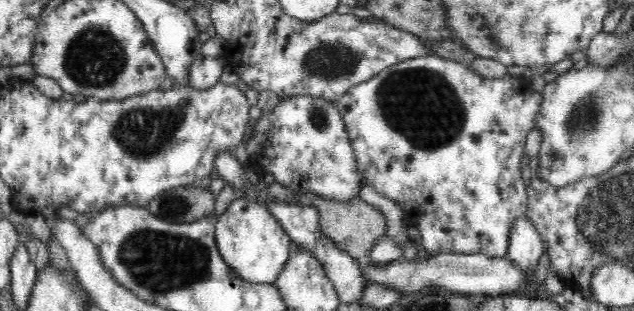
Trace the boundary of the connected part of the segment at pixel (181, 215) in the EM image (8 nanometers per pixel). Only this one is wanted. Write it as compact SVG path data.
M199 184L169 188L147 205L149 211L167 223L183 225L214 213L216 196Z

